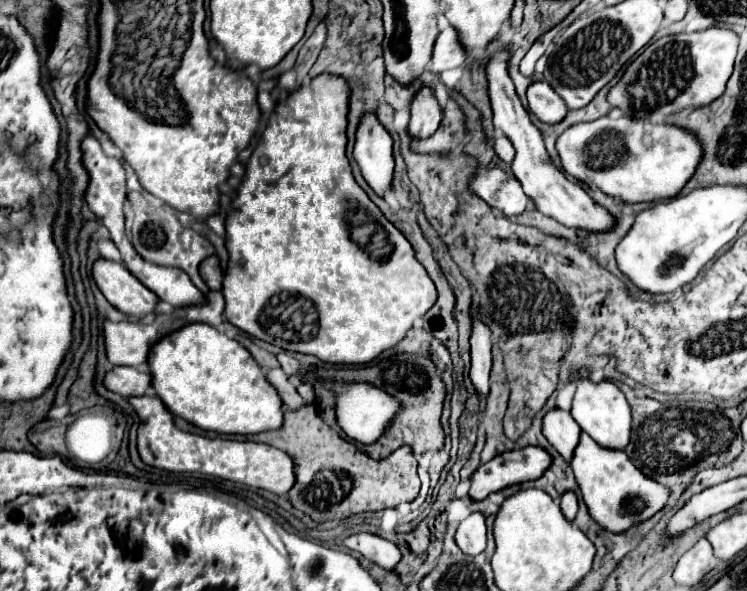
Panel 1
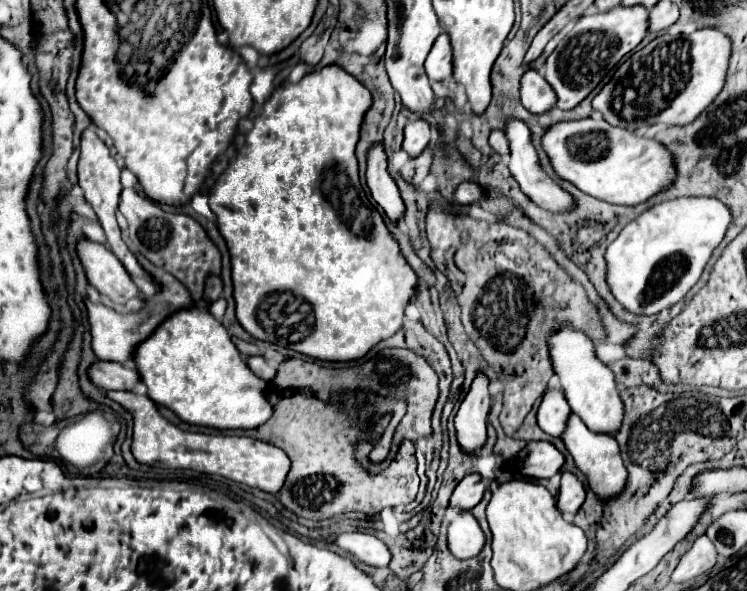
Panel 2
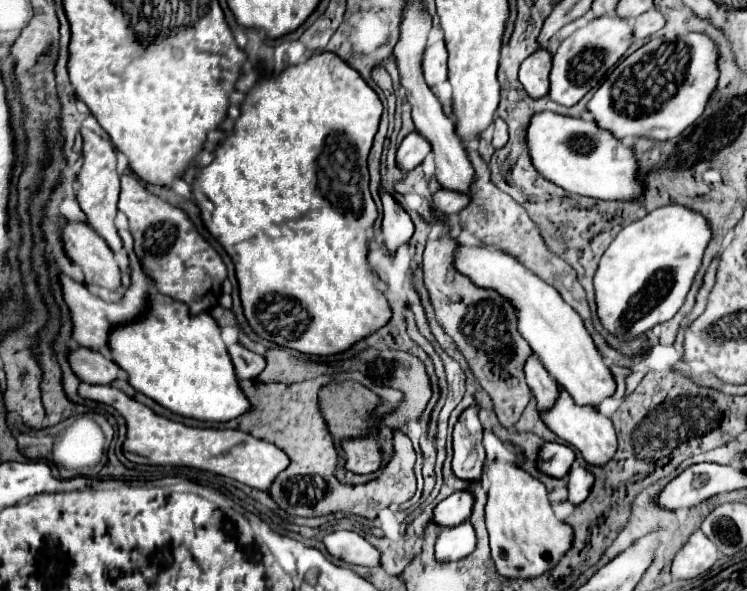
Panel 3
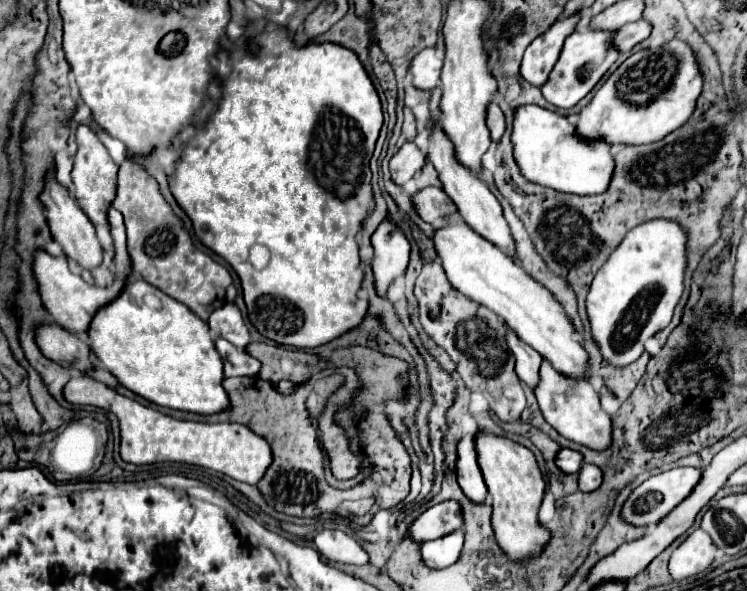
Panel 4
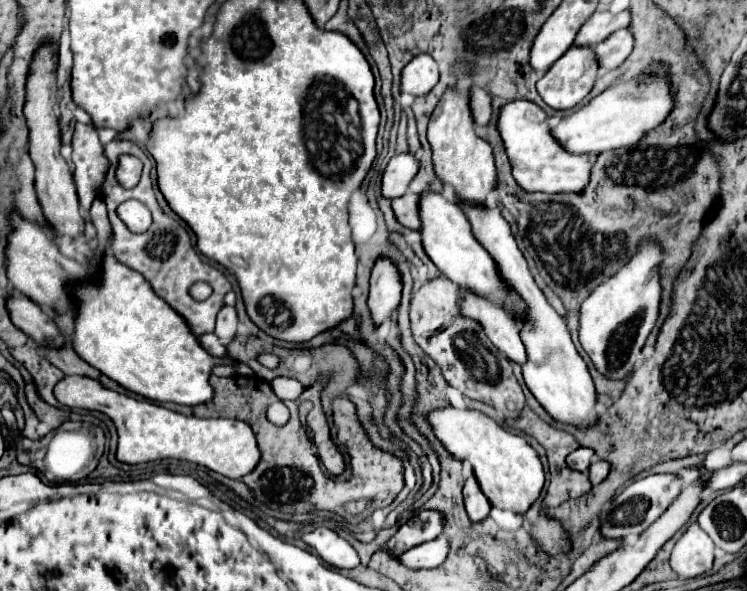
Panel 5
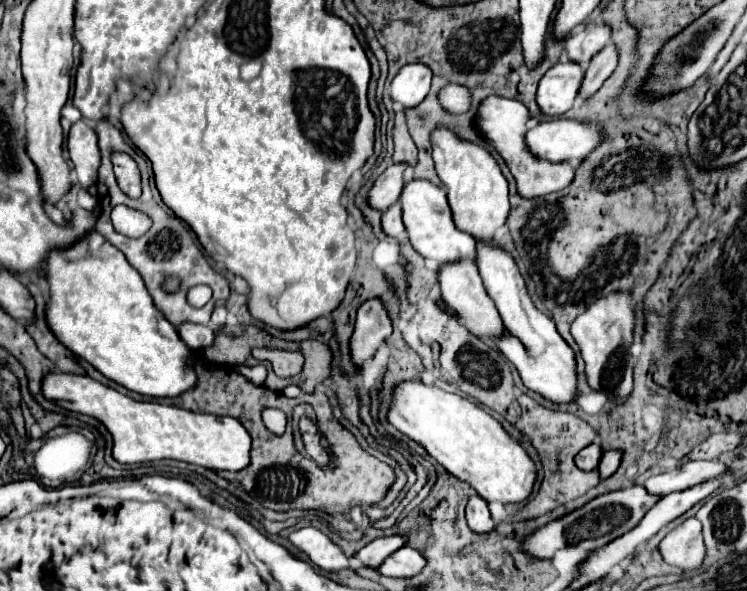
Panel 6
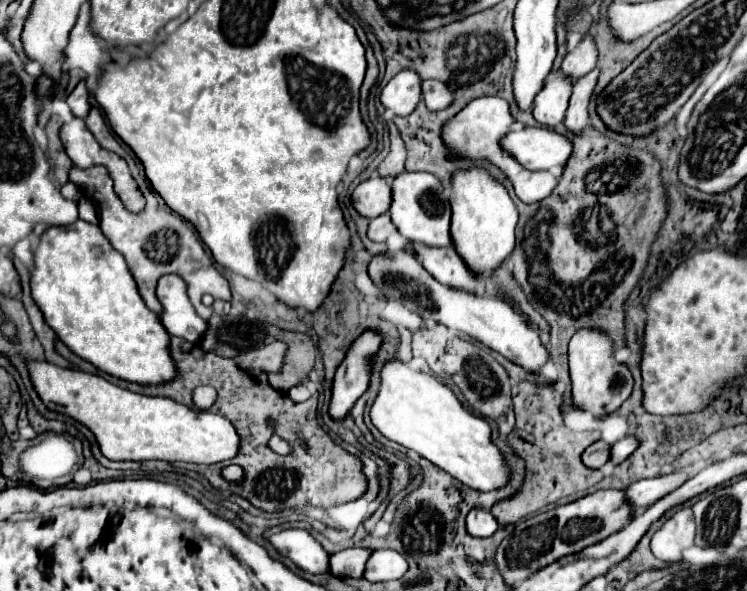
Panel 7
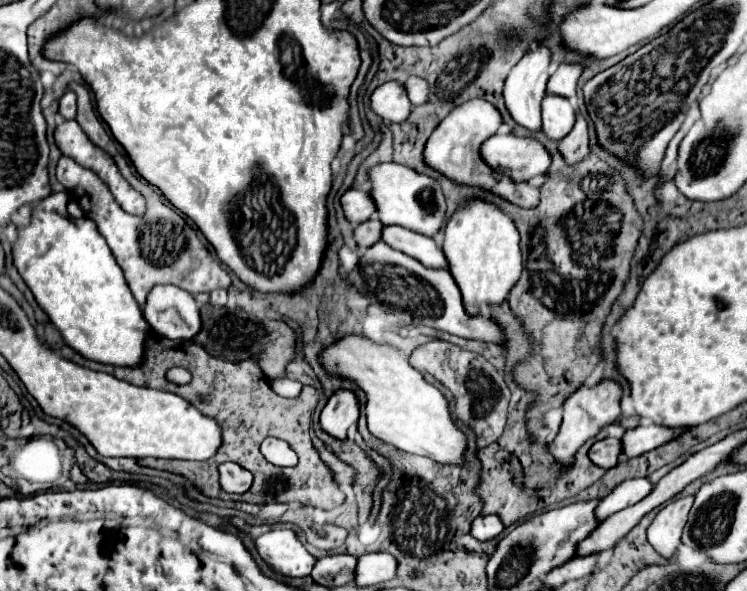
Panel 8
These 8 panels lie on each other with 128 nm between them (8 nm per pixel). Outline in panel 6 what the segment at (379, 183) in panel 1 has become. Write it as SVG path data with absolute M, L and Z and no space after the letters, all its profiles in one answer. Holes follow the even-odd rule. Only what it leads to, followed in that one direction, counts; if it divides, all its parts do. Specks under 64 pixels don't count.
M380 298L366 300L358 310L356 330L350 342L352 360L356 366L376 354L376 350L386 342L392 334L392 318L386 310L386 304Z

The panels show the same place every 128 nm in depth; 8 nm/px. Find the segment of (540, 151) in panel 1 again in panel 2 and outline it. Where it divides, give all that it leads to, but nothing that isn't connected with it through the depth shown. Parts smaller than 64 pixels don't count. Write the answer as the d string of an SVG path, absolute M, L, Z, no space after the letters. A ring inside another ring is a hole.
M508 118L506 120L506 128L504 128L506 136L508 136L508 142L510 142L510 162L508 162L508 168L510 168L510 174L514 176L514 180L520 184L522 192L536 204L540 206L542 210L546 212L570 212L574 208L574 196L564 190L558 182L554 182L546 172L544 168L540 166L540 158L538 158L538 152L532 144L532 134L530 134L530 128L518 120L518 118Z

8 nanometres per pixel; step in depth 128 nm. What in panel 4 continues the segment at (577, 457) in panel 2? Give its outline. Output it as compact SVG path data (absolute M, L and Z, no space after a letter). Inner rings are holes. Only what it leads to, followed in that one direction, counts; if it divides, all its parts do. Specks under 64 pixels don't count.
M542 362L540 366L540 382L536 386L536 400L540 404L540 410L544 414L544 420L564 438L588 446L592 450L604 450L608 444L612 444L612 420L610 416L600 408L598 394L594 392L588 378L574 380L558 374L550 362Z

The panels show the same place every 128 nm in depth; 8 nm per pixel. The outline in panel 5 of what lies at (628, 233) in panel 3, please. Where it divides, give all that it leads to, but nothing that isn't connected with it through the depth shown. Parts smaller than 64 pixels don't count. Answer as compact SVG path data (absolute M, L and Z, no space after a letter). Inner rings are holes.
M642 240L636 256L616 272L598 284L592 294L582 302L580 308L580 342L586 354L592 358L598 372L612 380L626 378L636 364L636 358L656 326L662 302L662 284L660 284L660 244L656 240Z

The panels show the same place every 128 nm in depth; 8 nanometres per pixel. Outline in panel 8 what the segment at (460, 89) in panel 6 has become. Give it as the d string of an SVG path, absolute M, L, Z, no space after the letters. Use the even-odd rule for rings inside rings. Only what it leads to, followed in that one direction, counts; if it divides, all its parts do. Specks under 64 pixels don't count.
M410 76L406 80L406 90L408 90L408 98L414 106L420 106L420 104L426 104L428 102L428 82L426 80L420 80L418 76Z

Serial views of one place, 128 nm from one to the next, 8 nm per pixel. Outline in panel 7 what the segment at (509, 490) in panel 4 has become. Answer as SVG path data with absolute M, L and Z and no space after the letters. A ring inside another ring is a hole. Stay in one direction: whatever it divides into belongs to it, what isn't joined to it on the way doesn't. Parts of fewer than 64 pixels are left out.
M398 360L382 368L382 386L370 418L386 438L418 452L472 490L498 490L512 478L512 468L492 440L490 422L470 412L446 384L430 374L414 372Z

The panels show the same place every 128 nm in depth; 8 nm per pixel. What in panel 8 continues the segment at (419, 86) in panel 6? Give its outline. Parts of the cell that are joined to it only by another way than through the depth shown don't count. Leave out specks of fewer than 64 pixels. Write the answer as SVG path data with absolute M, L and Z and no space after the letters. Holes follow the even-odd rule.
M392 80L378 86L372 94L372 110L388 122L404 122L412 110L412 102L404 92L404 82Z

